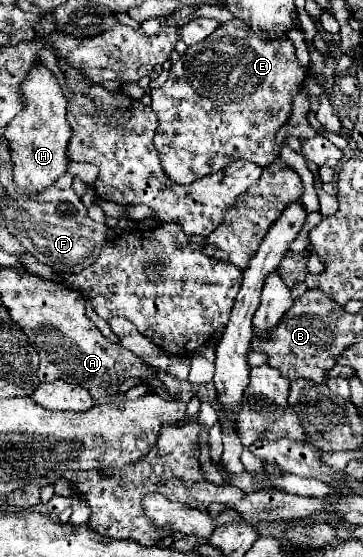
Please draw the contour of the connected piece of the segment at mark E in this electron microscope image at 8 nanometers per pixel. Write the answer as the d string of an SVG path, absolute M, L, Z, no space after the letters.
M240 19L222 23L204 41L188 47L186 53L172 63L168 81L158 91L150 93L152 111L158 117L154 147L160 153L160 161L168 177L188 185L204 175L219 171L234 159L248 159L260 167L270 165L278 157L280 149L274 139L276 131L288 121L292 111L290 99L298 93L304 79L306 71L298 65L294 45L288 39L264 43Z

